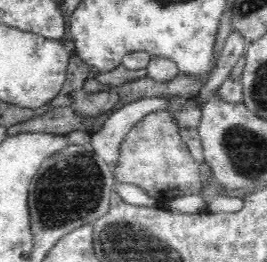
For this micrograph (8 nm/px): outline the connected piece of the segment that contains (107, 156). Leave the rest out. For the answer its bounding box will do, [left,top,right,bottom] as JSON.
[91,97,178,170]

